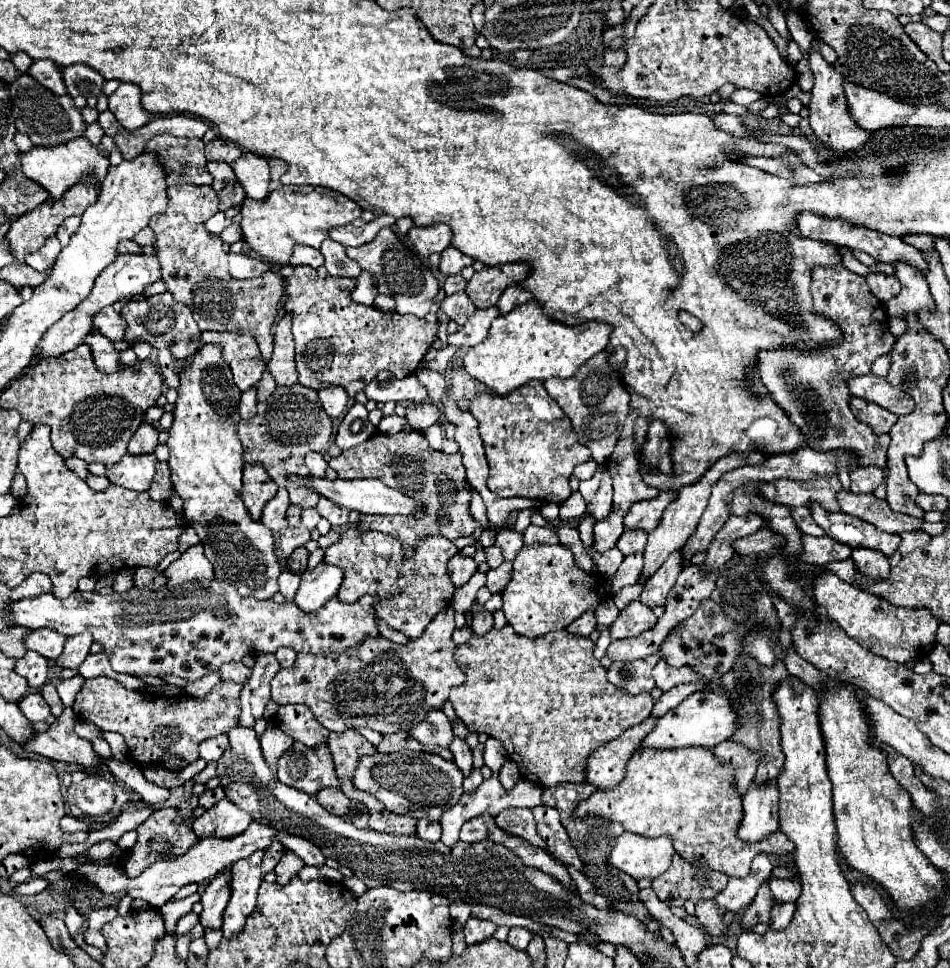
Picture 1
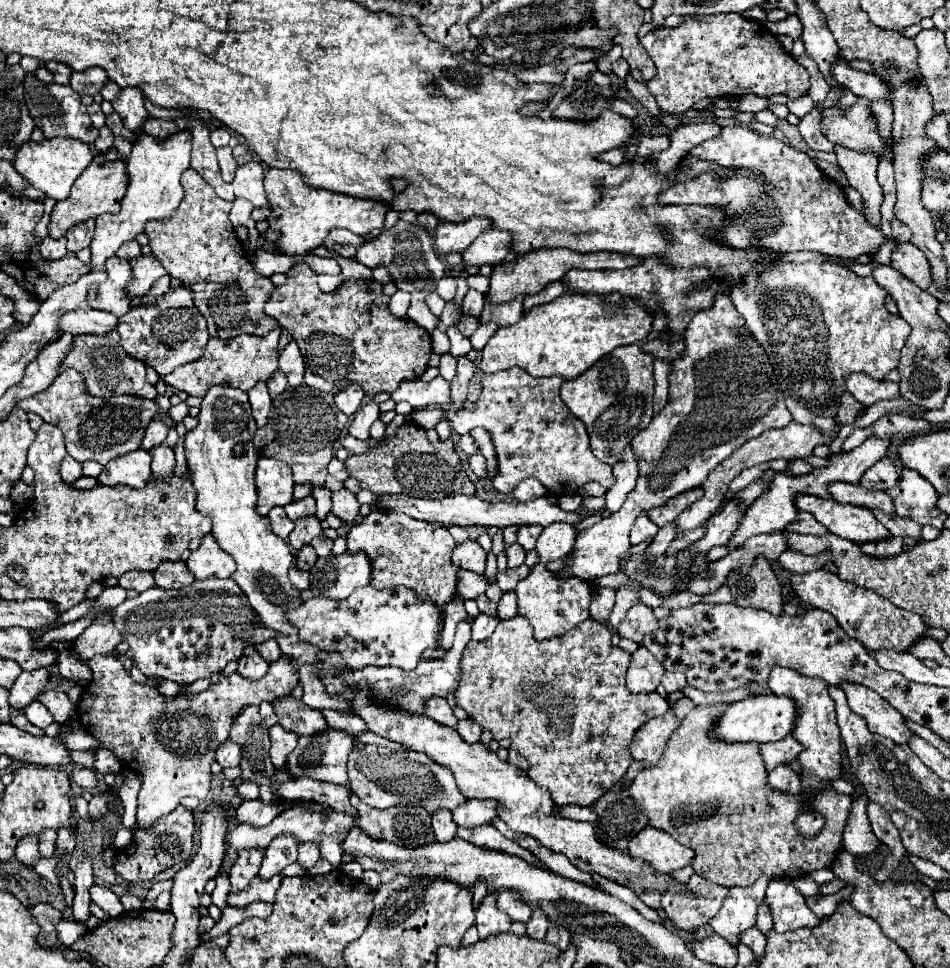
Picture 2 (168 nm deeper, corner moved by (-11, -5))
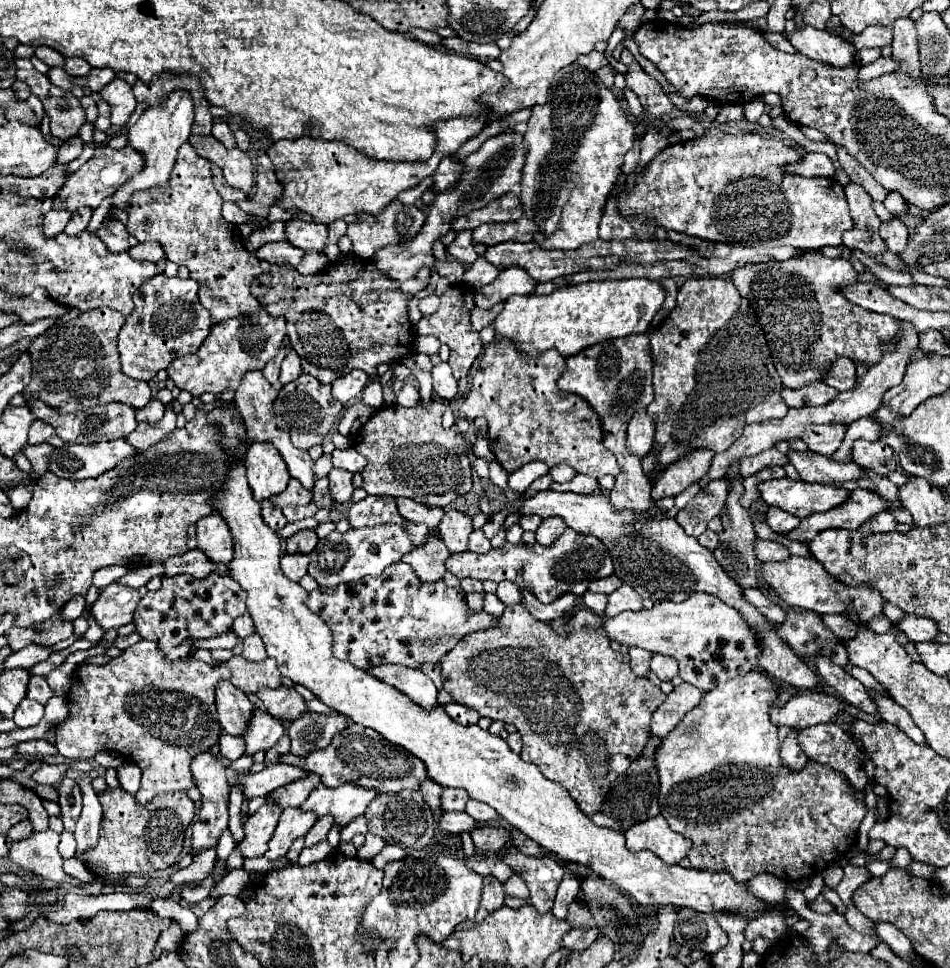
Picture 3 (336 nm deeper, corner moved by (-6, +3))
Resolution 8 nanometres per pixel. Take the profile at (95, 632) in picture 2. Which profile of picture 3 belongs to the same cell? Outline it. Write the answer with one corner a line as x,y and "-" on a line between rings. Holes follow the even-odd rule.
111,583
107,585
99,599
93,603
91,607
91,617
97,621
97,625
103,631
109,629
119,629
127,623
131,623
133,619
133,611
139,603
139,593
137,589
119,585
119,583

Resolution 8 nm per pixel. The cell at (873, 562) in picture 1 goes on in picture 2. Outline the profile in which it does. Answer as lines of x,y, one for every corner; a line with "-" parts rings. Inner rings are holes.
890,535
884,541
868,541
864,545
860,545
860,549
864,549
864,553
872,555
872,557
894,557
894,553
902,553
902,539

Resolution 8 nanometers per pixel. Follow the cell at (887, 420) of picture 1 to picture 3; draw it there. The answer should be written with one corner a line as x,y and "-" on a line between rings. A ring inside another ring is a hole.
811,383
803,389
781,389
781,397
787,401
789,407
819,407
819,405
827,405
835,399
835,395
839,395
837,389
831,389
825,383

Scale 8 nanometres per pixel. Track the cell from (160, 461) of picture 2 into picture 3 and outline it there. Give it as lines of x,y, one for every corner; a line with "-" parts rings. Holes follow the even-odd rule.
167,411
165,417
155,425
139,423
137,429
131,433
131,437
127,437
127,441
131,441
131,445
137,447
137,451
149,449
149,445
157,445
163,437
175,431
175,419
177,415
173,411

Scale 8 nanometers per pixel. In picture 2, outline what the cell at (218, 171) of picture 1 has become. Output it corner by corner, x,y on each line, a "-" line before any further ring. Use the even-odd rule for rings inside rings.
220,147
220,149
216,149
216,155
218,155
218,165
222,171
222,177
224,177
224,181
230,183
236,173
236,167
238,167
232,157
232,147

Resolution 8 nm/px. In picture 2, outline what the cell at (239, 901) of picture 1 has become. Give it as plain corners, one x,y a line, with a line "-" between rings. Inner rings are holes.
290,833
278,835
270,841
258,875
262,879
270,879
270,877
278,875
286,865
294,863
296,859
298,859
298,841
294,839
294,835
290,835

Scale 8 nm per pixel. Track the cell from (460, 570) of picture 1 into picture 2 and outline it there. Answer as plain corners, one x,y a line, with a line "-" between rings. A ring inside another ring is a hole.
466,539
462,543
456,543
456,547
452,551
452,561
458,567
464,567
468,571
484,573
484,569
486,569
486,551
474,539

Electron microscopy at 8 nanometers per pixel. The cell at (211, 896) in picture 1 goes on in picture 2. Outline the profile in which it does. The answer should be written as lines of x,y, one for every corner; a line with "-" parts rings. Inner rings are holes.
240,849
238,859
230,869
230,883
234,889
244,889
244,885
248,885
248,881
258,875
262,857
264,849

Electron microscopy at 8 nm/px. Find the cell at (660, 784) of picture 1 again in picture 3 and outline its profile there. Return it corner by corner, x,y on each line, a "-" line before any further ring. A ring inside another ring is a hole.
751,671
743,677
735,677
727,683
723,683
723,685
715,687
713,691
705,693
701,703
683,717
683,721
673,729
671,735
667,735
661,741
661,745
655,751
655,767
657,767
657,773
659,773
659,807
661,807
661,815
665,817
667,825
673,831
677,831
683,837
693,841
695,853
689,853
687,857
691,861
691,867
695,867
695,869
713,871
713,873
727,871
739,883
747,883
749,879
753,879
759,873
771,873
771,875
779,877
785,883
793,883
793,881
803,881
803,879
809,879
813,875
819,875
835,859
845,857
847,851
855,845
859,823
867,813
865,803
857,801
853,797
853,791
851,791
847,779
841,777
837,771
831,771
827,765
807,763
807,767
803,771
797,771
797,773
791,773
781,765
781,759
779,759
781,743
779,743
779,737
777,737
777,727
771,725
771,721
769,721
769,705
775,701
775,697
777,697
777,687
773,687
769,677
765,677
757,671

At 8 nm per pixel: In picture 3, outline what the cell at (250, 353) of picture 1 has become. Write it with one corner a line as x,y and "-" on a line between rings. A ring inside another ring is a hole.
261,307
257,313
241,315
225,323
213,325
211,333
207,335
199,351
193,355
177,357
167,367
167,373
179,389
189,391
195,397
203,393
223,393
227,389
235,391
247,371
263,369
263,365
267,365
267,361
277,355
283,337
285,337
285,319
271,317

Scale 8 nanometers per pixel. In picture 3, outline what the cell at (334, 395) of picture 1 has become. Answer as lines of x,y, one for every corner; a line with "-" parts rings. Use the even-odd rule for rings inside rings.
353,369
349,375
343,375
339,377
337,381
333,381
333,397
341,403
349,403
353,397
357,397
365,385
369,383
369,377
365,375
365,371
359,371
359,369

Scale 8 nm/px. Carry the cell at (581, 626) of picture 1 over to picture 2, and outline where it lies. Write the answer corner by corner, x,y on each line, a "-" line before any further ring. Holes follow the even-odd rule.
596,587
592,593
592,605
590,605
590,617
596,621
608,621
608,613
612,611
616,591
614,589
604,589

